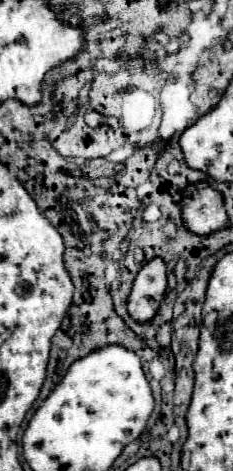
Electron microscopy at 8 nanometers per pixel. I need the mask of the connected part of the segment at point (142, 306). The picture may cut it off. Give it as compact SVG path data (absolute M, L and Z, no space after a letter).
M163 259L147 261L133 283L127 311L137 323L151 321L159 313L159 305L167 291L167 263Z

